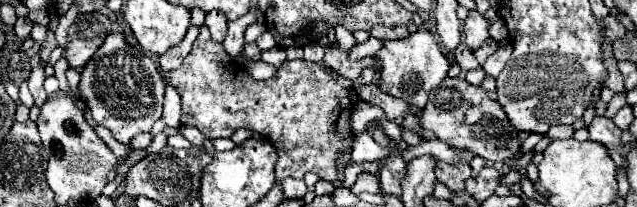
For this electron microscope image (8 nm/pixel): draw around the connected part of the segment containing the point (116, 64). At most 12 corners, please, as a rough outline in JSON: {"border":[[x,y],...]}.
{"border":[[109,34],[79,90],[129,144],[161,118],[155,60]]}

